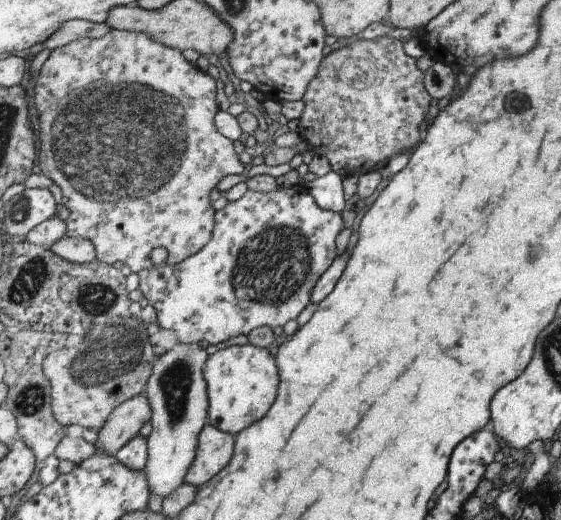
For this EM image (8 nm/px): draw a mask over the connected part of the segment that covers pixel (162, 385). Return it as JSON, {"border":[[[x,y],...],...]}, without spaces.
{"border":[[[178,342],[154,361],[153,373],[147,381],[146,395],[152,410],[152,432],[147,437],[148,459],[144,471],[147,473],[150,493],[155,493],[163,499],[169,493],[173,493],[179,485],[184,484],[184,475],[186,475],[197,450],[198,434],[208,421],[209,401],[207,383],[203,376],[207,357],[206,350],[197,343]]]}

